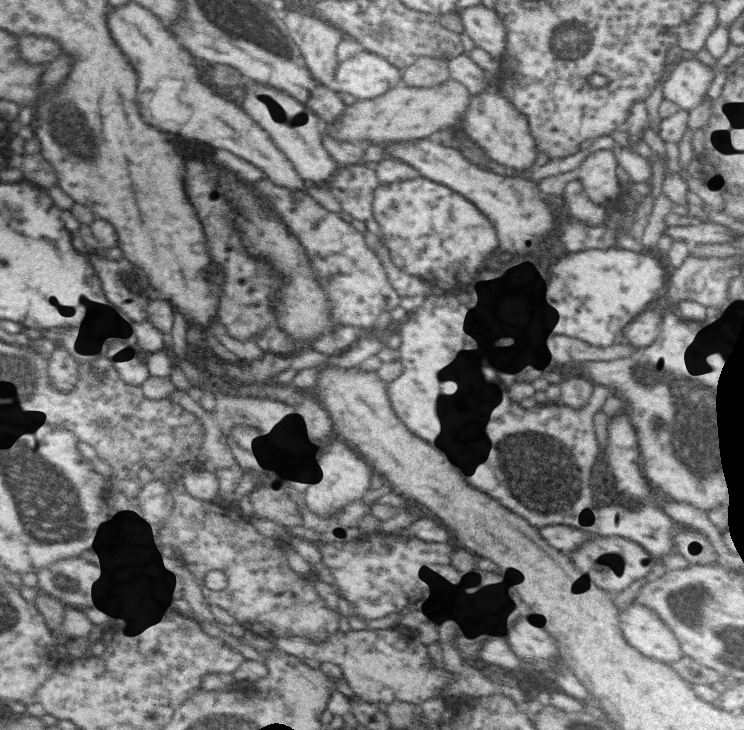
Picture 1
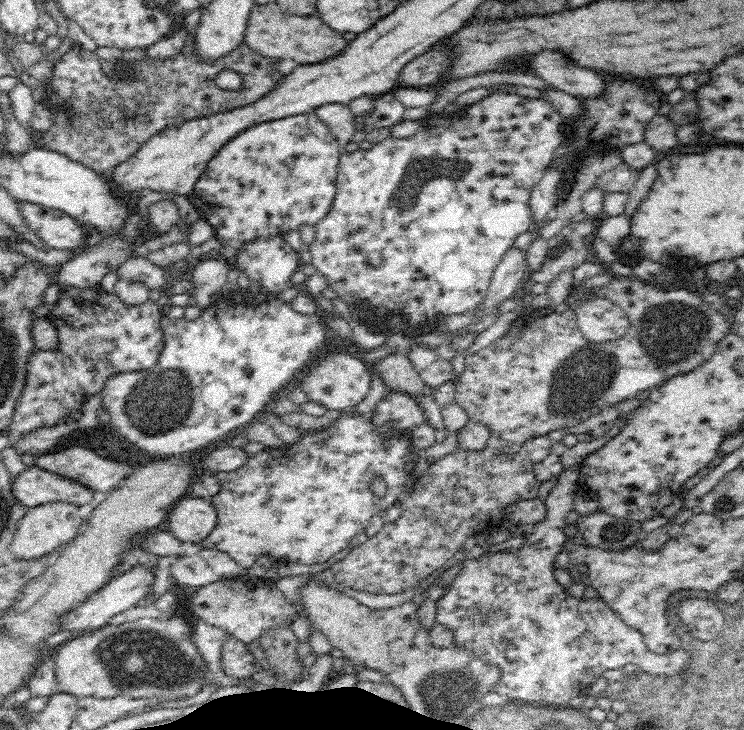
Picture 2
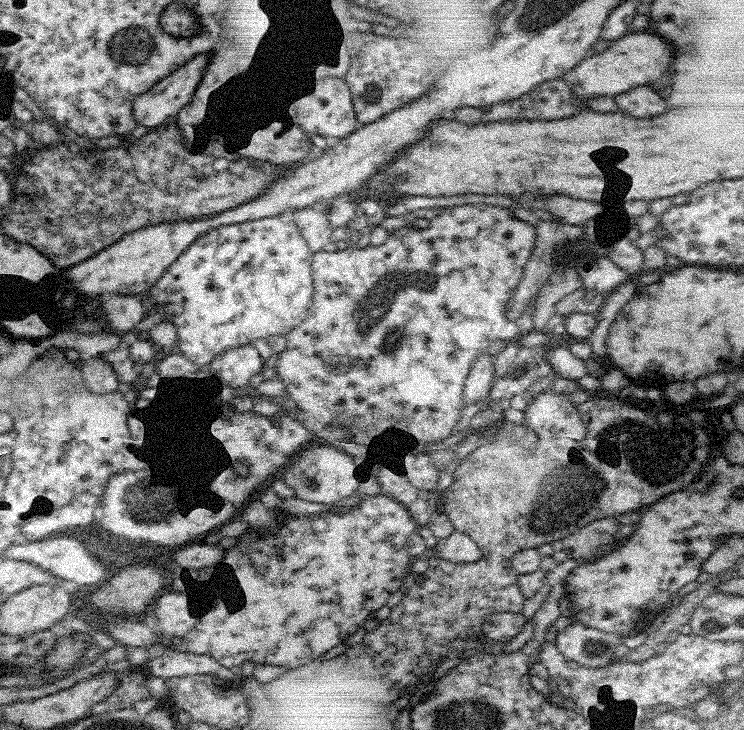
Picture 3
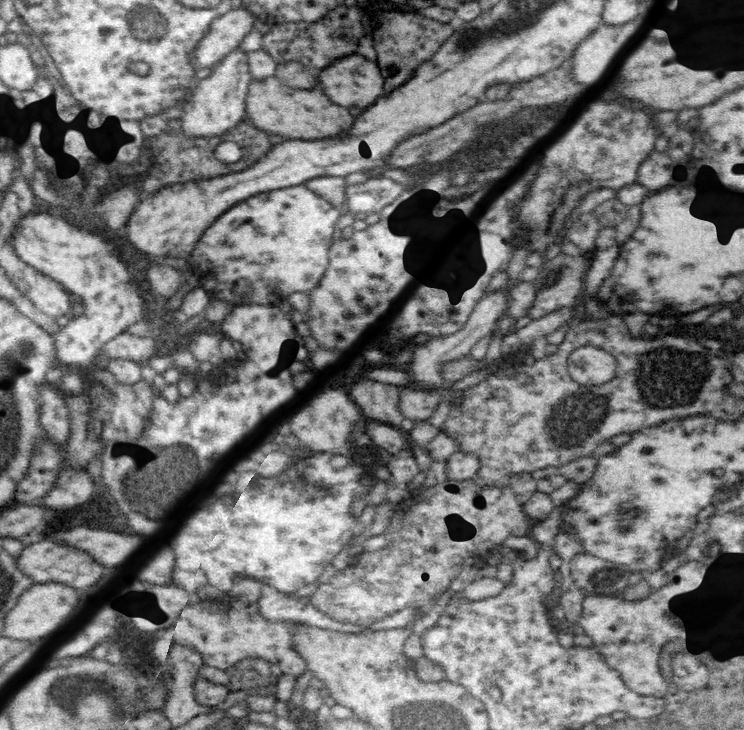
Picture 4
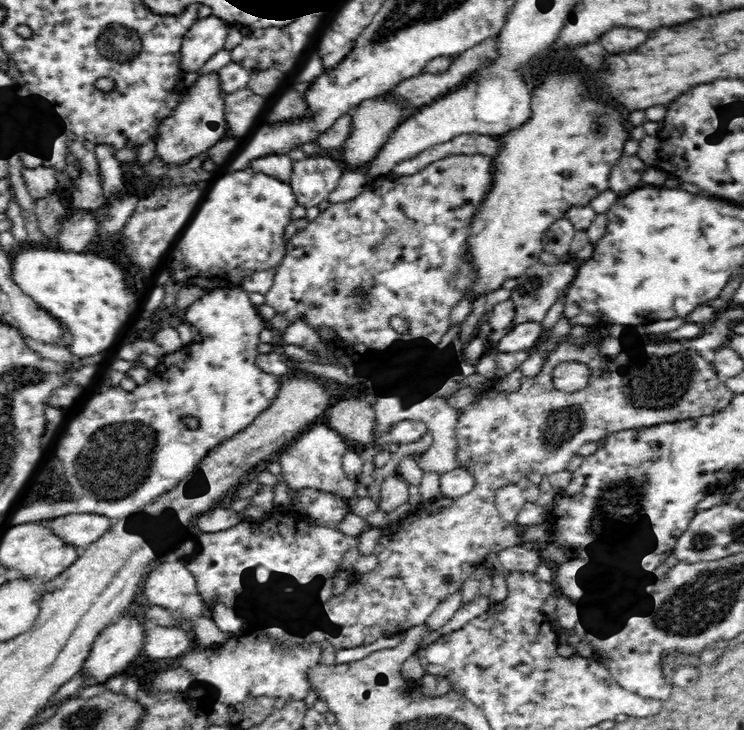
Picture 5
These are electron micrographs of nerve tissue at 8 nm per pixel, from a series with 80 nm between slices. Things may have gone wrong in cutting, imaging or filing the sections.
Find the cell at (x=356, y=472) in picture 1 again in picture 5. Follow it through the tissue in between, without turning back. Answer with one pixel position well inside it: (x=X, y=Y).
(x=313, y=461)

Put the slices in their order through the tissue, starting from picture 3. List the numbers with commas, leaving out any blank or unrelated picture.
3, 2, 4, 5, 1

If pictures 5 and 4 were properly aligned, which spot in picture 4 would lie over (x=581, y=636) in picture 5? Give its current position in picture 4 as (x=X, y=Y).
(x=586, y=629)

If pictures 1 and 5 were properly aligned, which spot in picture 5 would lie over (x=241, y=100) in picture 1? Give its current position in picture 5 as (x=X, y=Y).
(x=422, y=93)

